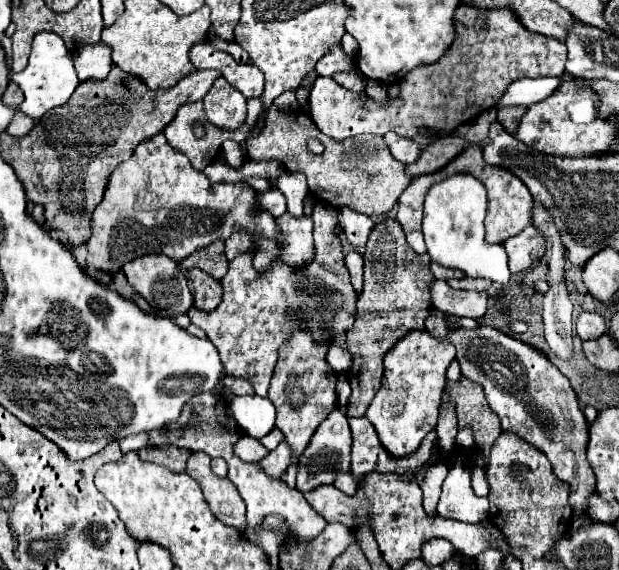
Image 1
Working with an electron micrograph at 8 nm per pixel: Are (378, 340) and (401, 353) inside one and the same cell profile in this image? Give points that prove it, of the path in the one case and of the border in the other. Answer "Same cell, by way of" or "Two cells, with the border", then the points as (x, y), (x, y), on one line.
Two cells, with the border (365, 416), (371, 401), (381, 388), (384, 375), (384, 360), (387, 353), (411, 331), (426, 331)

